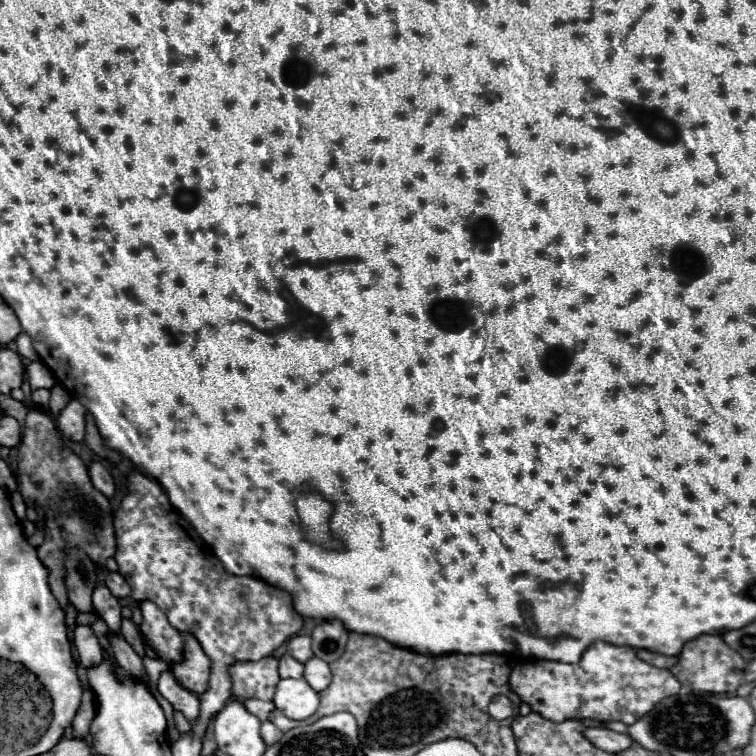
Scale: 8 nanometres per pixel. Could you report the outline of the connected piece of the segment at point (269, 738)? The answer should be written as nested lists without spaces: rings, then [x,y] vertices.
[[[262,722],[262,730],[260,730],[260,734],[262,734],[262,740],[264,740],[264,744],[266,746],[272,746],[272,744],[276,744],[276,740],[280,740],[280,736],[282,736],[282,732],[272,724],[272,722]]]

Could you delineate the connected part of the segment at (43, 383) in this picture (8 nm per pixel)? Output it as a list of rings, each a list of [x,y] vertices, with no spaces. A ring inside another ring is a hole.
[[[40,360],[36,362],[30,362],[26,366],[26,374],[28,374],[28,382],[30,382],[30,388],[36,390],[36,388],[52,388],[56,384],[54,380],[54,374],[48,370],[48,366]]]

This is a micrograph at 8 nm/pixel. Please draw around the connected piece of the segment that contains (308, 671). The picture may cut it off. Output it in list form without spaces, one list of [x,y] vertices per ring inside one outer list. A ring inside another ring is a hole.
[[[310,658],[306,664],[304,664],[304,680],[316,690],[324,690],[330,680],[332,680],[332,674],[330,674],[330,666],[320,660],[320,658]]]

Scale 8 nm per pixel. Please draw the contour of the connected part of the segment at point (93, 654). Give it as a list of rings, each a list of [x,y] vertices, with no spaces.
[[[82,624],[76,626],[76,630],[74,630],[74,646],[78,650],[80,664],[86,666],[86,668],[98,666],[104,660],[104,650],[98,644],[98,638],[94,636],[90,626],[82,626]]]

